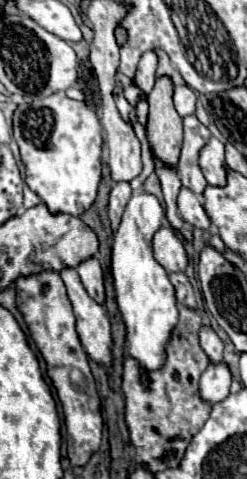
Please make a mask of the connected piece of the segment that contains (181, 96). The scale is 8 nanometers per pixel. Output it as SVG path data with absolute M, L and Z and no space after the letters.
M181 85L181 87L175 87L175 111L181 115L181 117L187 117L187 115L195 115L195 103L197 103L197 93L189 87L189 85Z

